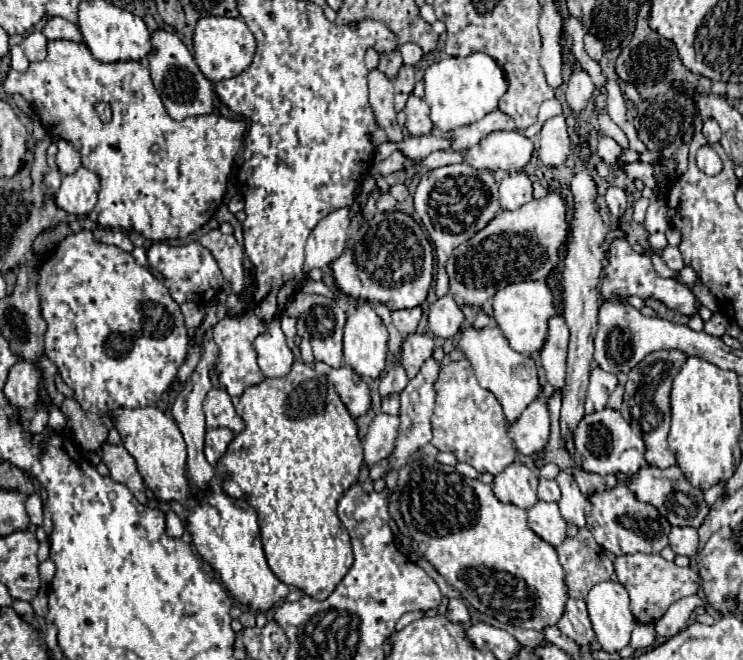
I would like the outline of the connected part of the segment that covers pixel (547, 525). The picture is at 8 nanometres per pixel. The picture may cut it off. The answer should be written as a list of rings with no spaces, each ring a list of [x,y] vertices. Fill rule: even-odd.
[[[536,502],[528,510],[528,526],[552,546],[560,546],[566,538],[566,522],[556,502]]]

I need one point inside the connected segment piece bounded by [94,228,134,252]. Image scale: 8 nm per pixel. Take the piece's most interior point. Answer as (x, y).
(118, 239)

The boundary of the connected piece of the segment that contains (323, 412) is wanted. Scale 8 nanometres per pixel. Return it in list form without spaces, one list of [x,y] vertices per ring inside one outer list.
[[[296,360],[290,374],[284,378],[266,378],[264,384],[258,384],[256,388],[248,388],[248,392],[244,392],[244,396],[240,396],[238,404],[236,404],[236,414],[244,420],[246,428],[234,436],[232,444],[228,446],[226,454],[220,458],[218,466],[216,466],[216,474],[214,474],[214,482],[224,488],[228,492],[228,496],[232,498],[242,498],[246,500],[258,514],[258,524],[260,524],[260,532],[262,532],[262,546],[266,552],[266,560],[270,570],[274,572],[274,576],[284,582],[290,588],[298,588],[300,592],[304,592],[306,596],[314,598],[314,600],[326,600],[334,588],[340,584],[340,580],[346,576],[346,572],[352,568],[354,556],[352,556],[352,546],[350,546],[350,536],[348,530],[342,526],[338,514],[336,514],[336,502],[338,498],[358,480],[358,472],[362,466],[362,446],[358,440],[358,428],[354,418],[350,416],[350,412],[346,410],[346,406],[342,404],[340,396],[336,394],[334,386],[326,380],[324,374],[318,374],[314,368],[306,366],[304,362]]]

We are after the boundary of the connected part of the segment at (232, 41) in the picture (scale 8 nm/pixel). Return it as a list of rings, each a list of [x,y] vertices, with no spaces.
[[[226,16],[200,18],[194,30],[194,60],[210,82],[220,82],[238,76],[248,68],[256,50],[256,40],[244,20]]]

